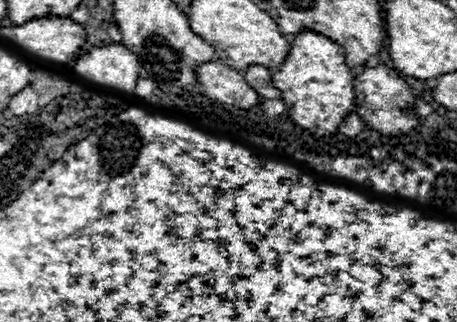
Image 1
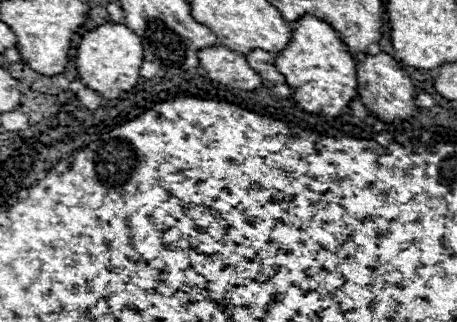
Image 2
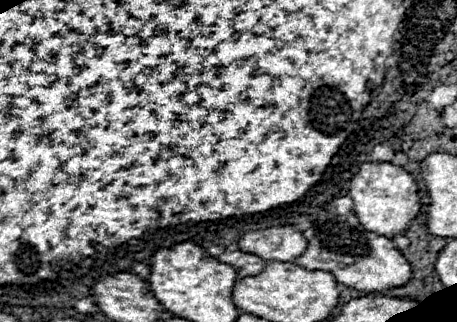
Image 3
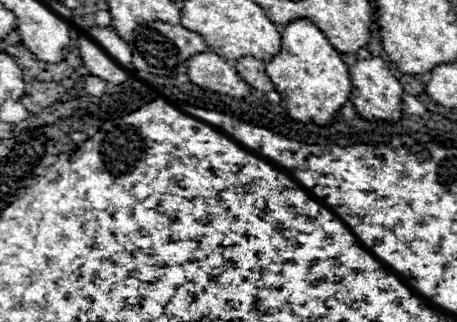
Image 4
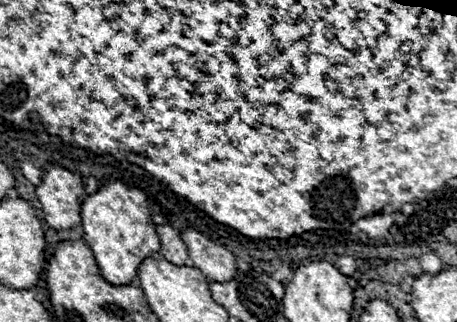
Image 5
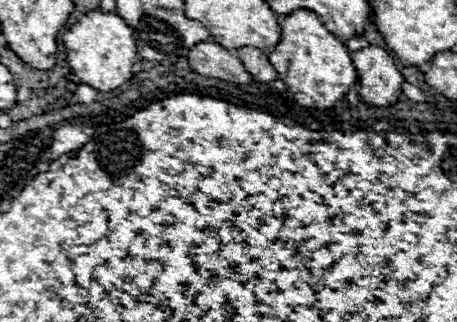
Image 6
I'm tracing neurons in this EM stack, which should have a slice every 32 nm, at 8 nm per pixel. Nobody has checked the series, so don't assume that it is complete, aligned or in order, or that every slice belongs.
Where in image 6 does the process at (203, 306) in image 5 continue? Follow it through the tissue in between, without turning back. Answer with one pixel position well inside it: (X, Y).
(234, 16)

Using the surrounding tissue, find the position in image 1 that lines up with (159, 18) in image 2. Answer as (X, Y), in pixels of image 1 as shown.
(154, 31)

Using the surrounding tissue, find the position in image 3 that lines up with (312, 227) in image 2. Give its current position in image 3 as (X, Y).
(124, 141)

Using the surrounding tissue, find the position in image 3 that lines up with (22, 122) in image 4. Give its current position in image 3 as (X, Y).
(431, 91)

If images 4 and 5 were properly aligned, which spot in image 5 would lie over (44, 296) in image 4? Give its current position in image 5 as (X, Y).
(451, 79)

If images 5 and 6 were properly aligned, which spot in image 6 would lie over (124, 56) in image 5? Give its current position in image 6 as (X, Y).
(358, 232)

